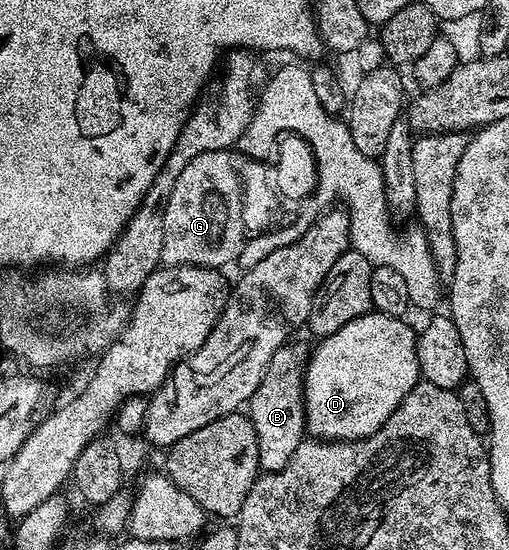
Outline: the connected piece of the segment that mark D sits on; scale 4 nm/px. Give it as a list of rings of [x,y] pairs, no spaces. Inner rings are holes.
[[[367,312],[354,322],[346,322],[342,330],[323,337],[317,348],[311,349],[308,366],[304,370],[304,423],[309,437],[318,440],[364,440],[374,434],[394,414],[394,410],[410,394],[410,390],[419,384],[422,377],[418,366],[414,327],[396,314],[386,312]]]

